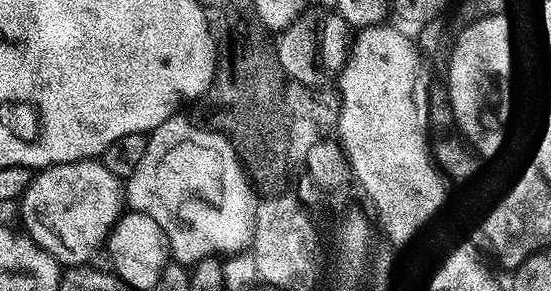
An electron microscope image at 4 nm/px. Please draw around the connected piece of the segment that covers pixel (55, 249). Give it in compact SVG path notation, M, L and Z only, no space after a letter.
M99 158L83 159L82 161L74 161L73 163L63 163L62 165L54 165L53 167L46 167L37 170L32 176L30 185L26 189L24 196L18 201L18 219L22 224L23 230L30 236L36 244L39 245L46 253L50 253L50 257L54 257L57 263L61 265L84 265L89 262L88 259L96 250L103 248L106 243L108 232L112 230L113 224L120 218L122 212L126 207L126 195L122 190L121 180L116 179L106 165Z

